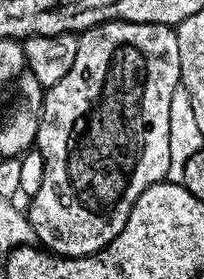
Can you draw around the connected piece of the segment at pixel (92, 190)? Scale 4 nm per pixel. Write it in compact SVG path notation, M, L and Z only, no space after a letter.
M107 21L103 25L95 25L78 34L77 55L73 67L69 68L65 77L56 85L48 88L43 94L43 109L39 113L39 130L35 136L35 145L43 156L43 178L39 181L39 190L31 201L31 209L26 216L31 221L35 232L35 240L44 250L60 257L88 257L91 253L101 251L110 241L121 235L121 227L129 219L129 211L141 199L141 191L153 187L164 180L169 171L169 103L173 103L175 90L180 88L181 55L177 51L177 35L169 25L153 23L129 23L128 21Z

